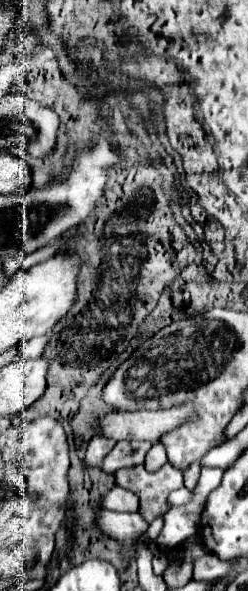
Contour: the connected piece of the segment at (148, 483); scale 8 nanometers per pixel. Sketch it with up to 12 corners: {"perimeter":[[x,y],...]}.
{"perimeter":[[169,462],[155,472],[143,464],[117,470],[115,480],[141,498],[151,522],[167,512],[167,496],[183,486]]}

